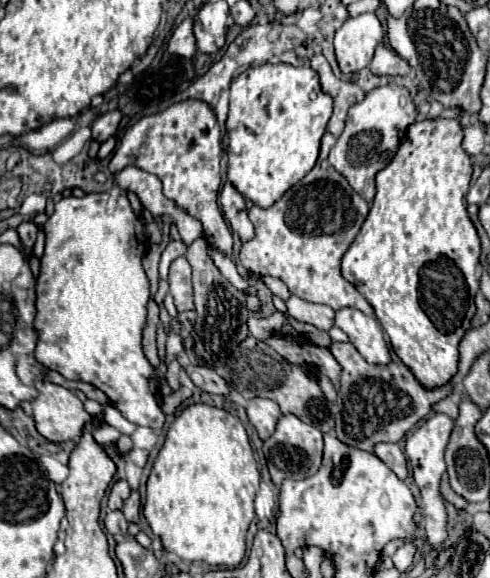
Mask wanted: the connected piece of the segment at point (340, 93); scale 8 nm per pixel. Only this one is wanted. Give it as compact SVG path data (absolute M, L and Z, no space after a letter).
M322 53L314 55L310 59L310 65L320 75L322 91L328 93L334 99L334 113L328 121L328 131L334 137L338 137L344 129L348 109L364 99L364 91L356 83L348 83L348 81L342 81L338 77L334 77L334 73L332 73L332 69L330 69L330 65L328 65L328 61Z

